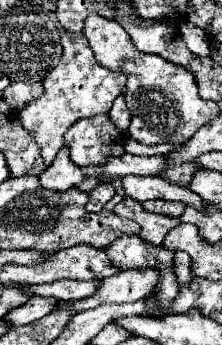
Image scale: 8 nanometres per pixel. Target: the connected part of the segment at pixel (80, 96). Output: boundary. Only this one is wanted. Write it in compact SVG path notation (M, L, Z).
M64 32L60 36L62 44L62 58L60 64L46 76L44 80L44 94L30 102L18 116L22 120L22 126L26 130L34 132L34 140L42 150L42 158L46 166L54 160L58 150L64 144L66 130L80 118L90 118L96 114L106 114L112 108L114 98L124 90L126 76L120 72L106 70L100 66L92 50L88 46L88 40L82 32Z

